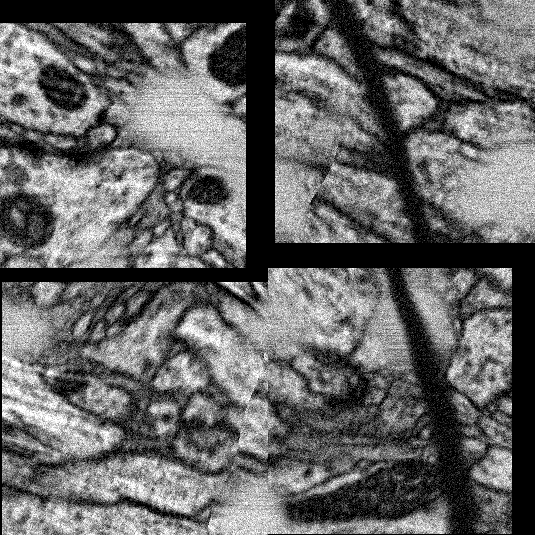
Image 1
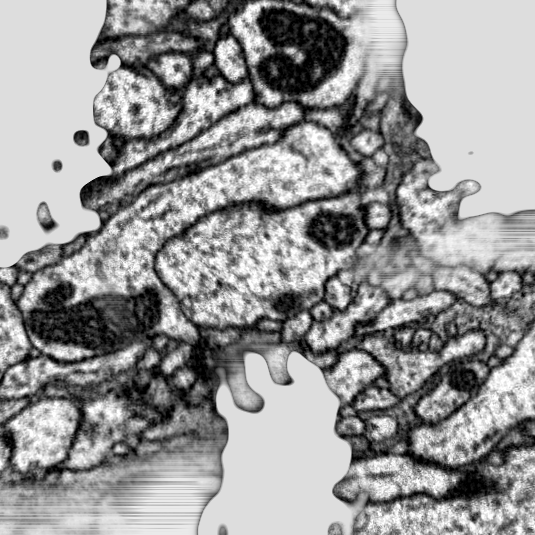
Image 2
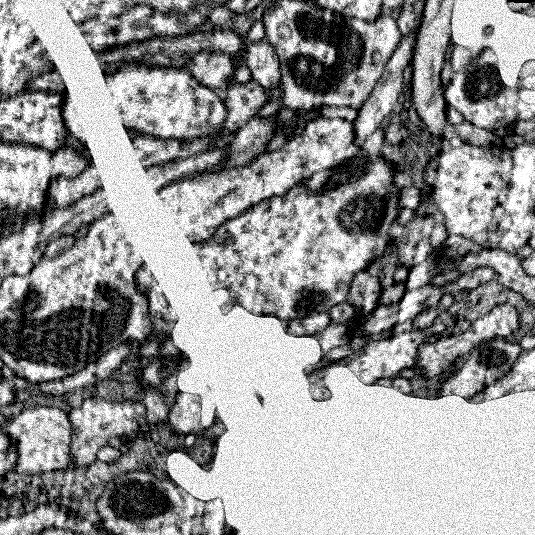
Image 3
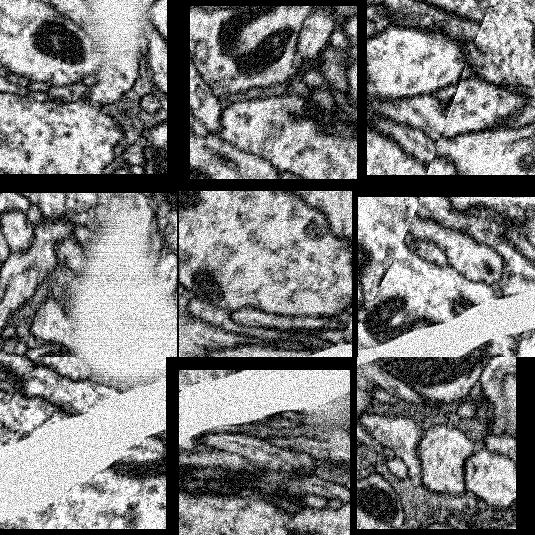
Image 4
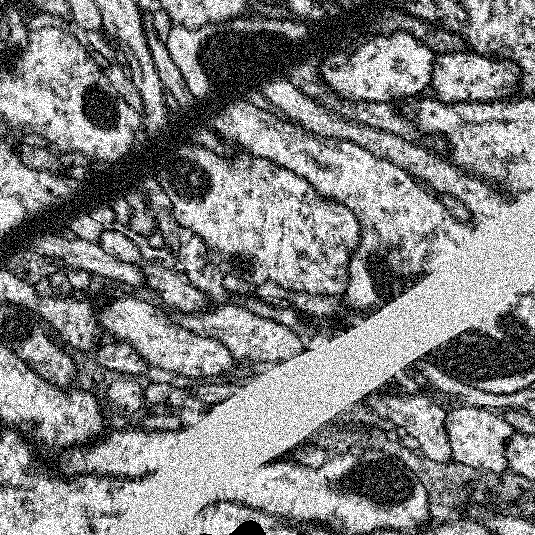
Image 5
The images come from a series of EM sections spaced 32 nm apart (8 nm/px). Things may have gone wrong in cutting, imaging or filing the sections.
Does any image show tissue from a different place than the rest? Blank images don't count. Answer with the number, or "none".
none

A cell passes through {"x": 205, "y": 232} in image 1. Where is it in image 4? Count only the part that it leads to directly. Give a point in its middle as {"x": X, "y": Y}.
{"x": 166, "y": 280}

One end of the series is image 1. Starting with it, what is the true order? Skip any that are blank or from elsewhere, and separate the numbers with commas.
1, 2, 5, 3, 4

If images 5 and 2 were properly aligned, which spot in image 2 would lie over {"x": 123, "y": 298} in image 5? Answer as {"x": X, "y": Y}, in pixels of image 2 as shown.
{"x": 367, "y": 349}

